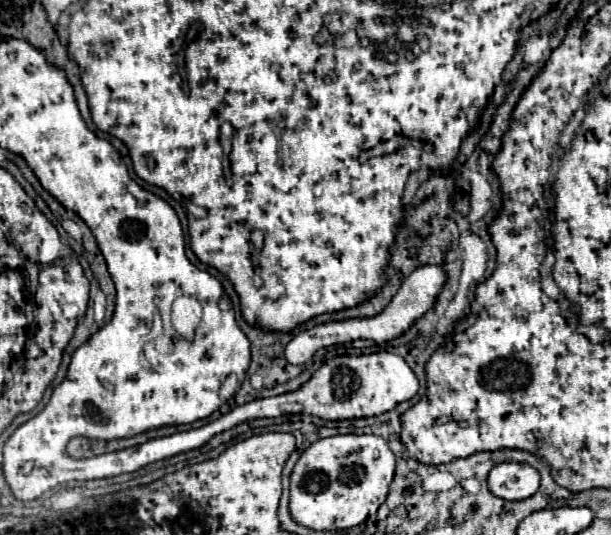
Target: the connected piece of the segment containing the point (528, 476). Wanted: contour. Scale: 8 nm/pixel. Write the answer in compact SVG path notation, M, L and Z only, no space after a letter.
M505 461L491 469L489 473L489 489L507 501L521 501L537 493L539 489L539 473L527 463Z

